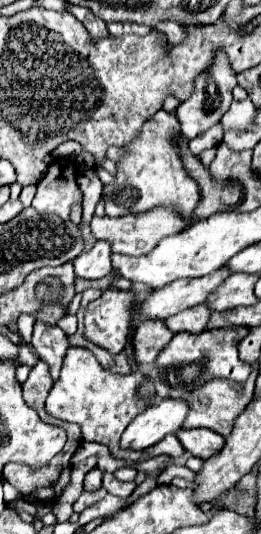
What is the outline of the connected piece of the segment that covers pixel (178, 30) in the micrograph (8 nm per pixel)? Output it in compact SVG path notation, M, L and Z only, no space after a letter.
M160 22L160 24L154 24L154 30L164 32L164 34L168 36L168 42L170 42L170 44L178 44L180 40L186 38L182 26L176 24L176 22Z

